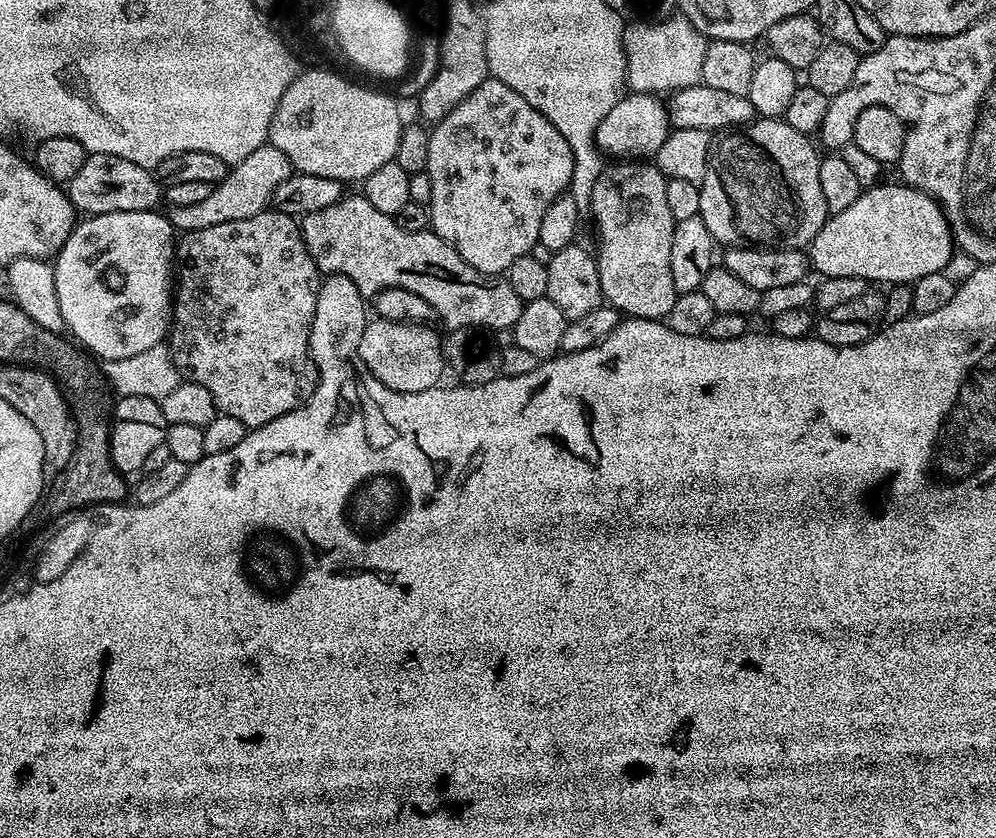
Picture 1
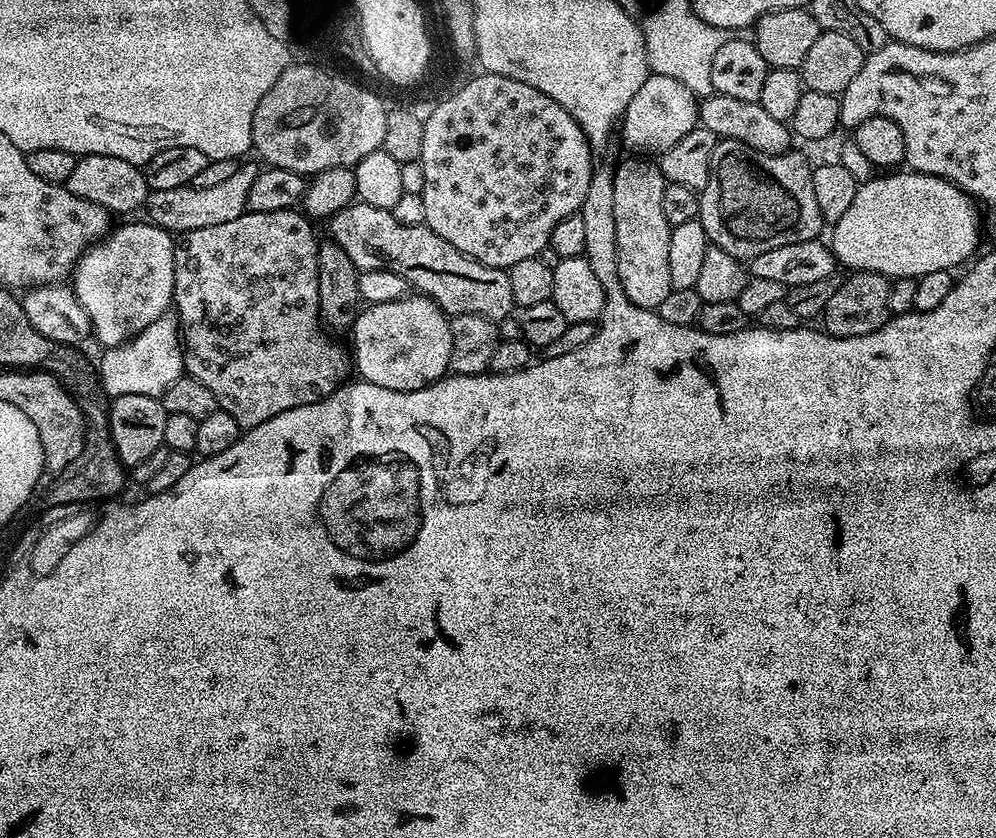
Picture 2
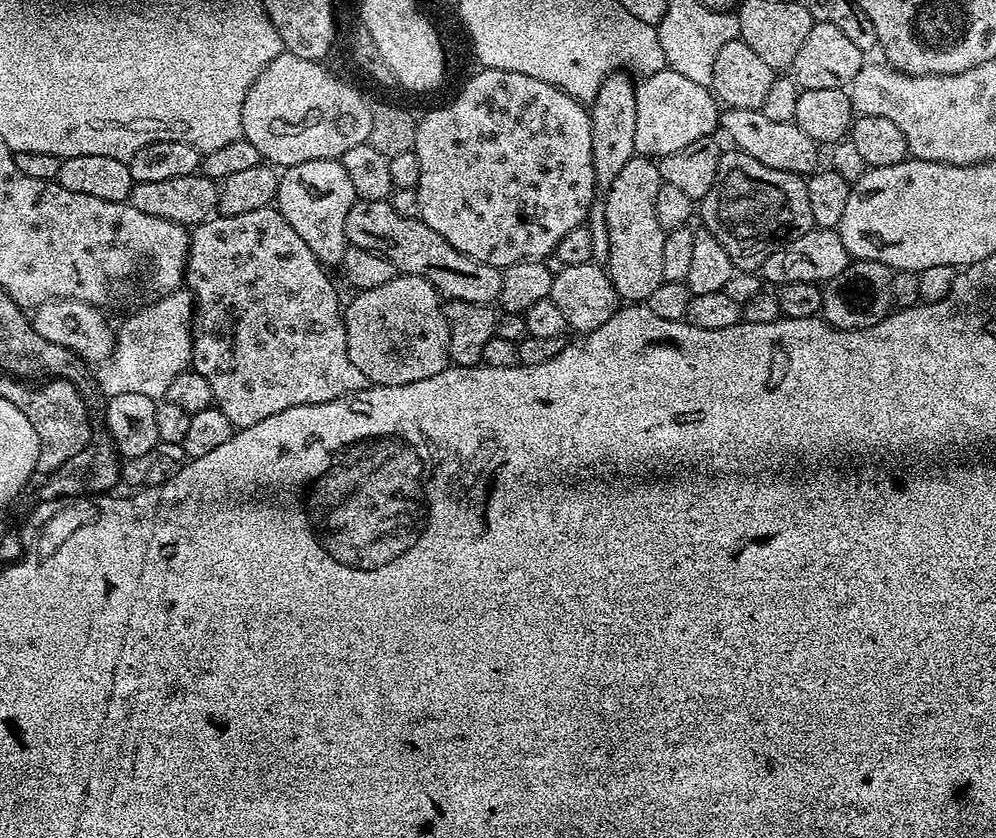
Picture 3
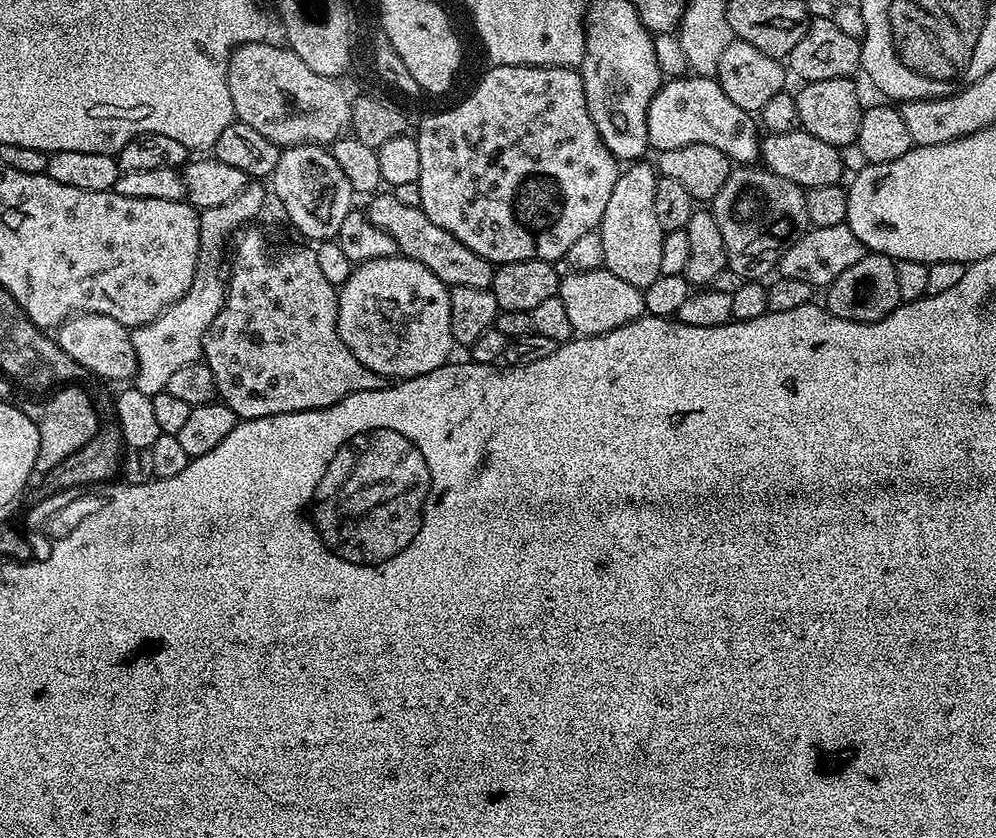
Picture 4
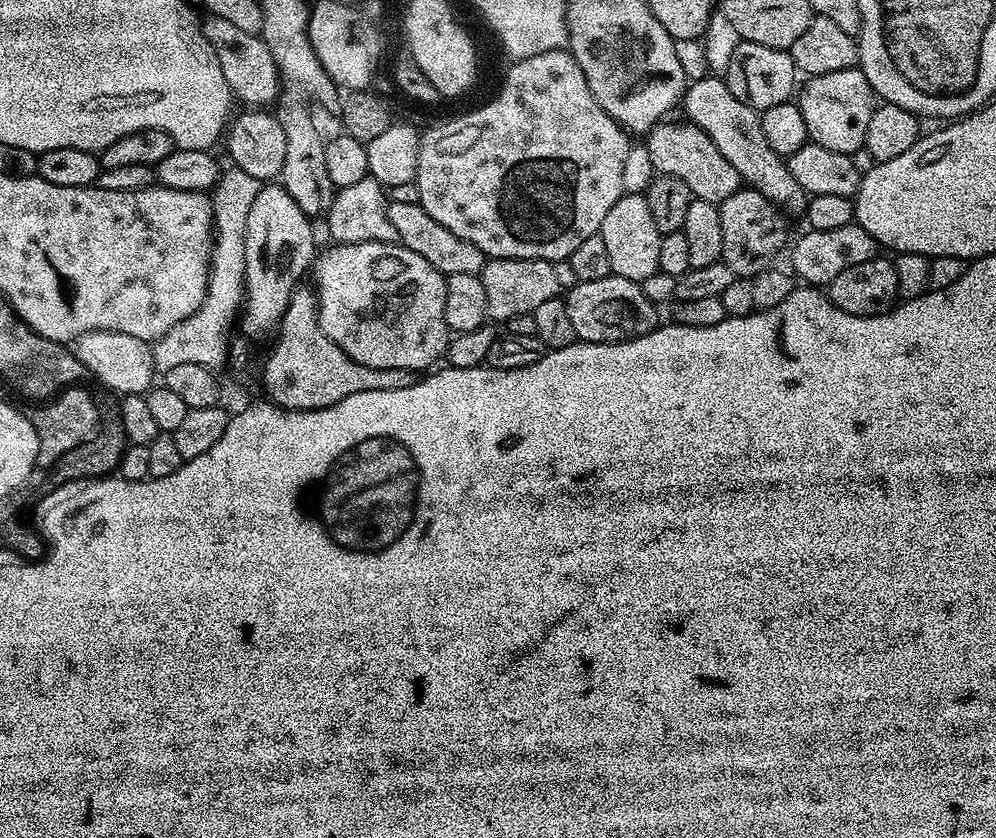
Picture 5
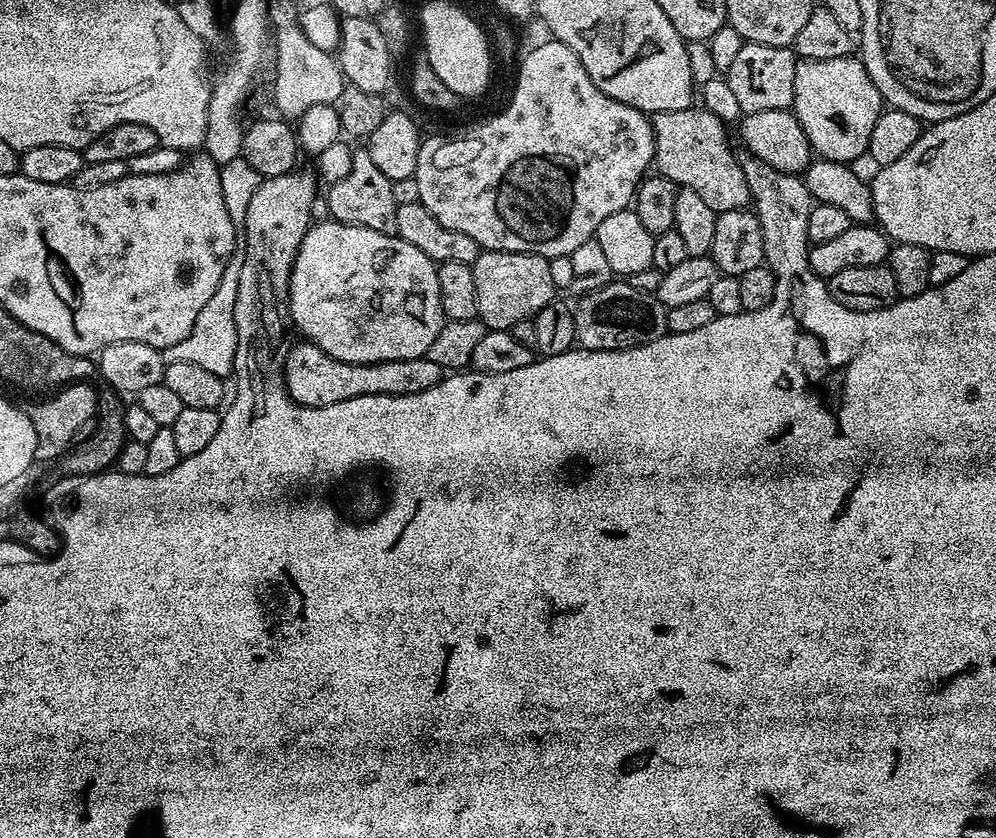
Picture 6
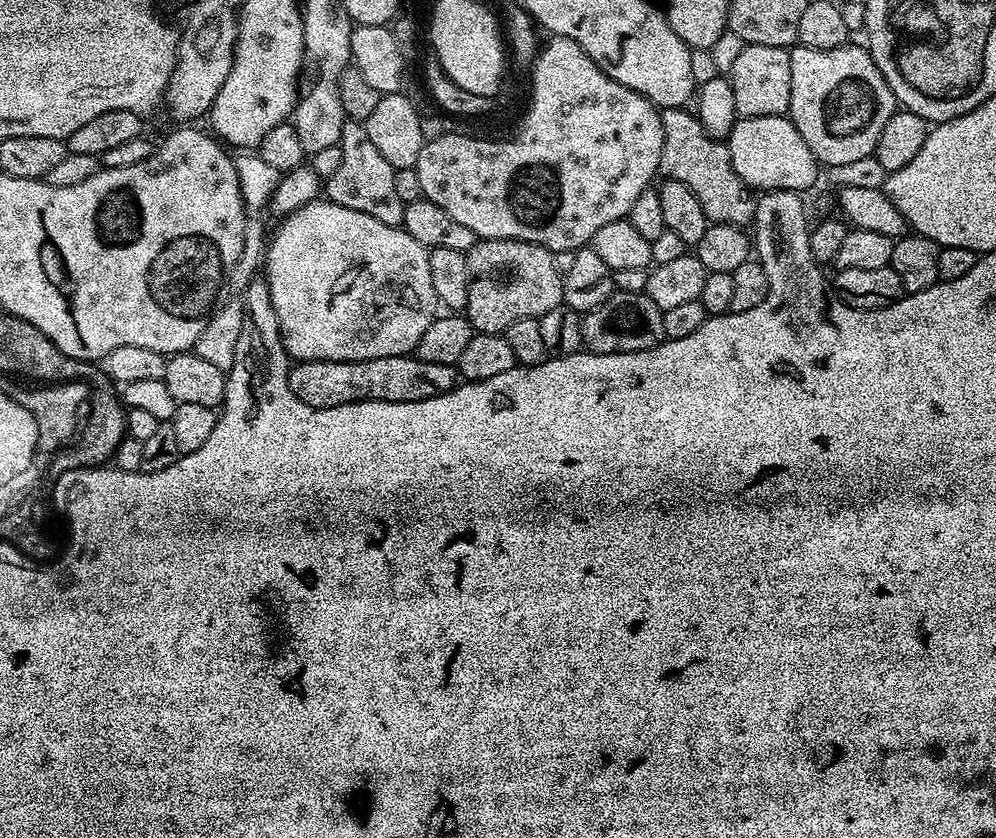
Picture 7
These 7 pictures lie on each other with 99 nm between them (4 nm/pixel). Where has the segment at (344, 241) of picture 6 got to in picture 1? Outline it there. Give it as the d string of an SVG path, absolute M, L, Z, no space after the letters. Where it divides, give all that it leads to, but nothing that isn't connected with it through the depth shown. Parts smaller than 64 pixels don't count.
M372 318L367 321L360 335L360 357L367 375L378 378L382 386L395 392L421 392L437 387L441 383L440 375L446 372L446 348L442 336L435 332L435 327L426 324L403 324Z

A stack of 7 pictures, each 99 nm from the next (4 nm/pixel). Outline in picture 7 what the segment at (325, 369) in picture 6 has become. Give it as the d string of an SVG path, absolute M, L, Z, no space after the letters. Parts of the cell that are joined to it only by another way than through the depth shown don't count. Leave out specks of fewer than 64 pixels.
M415 355L370 358L354 362L301 360L288 370L290 390L311 408L346 406L363 400L382 402L418 402L446 394L458 383L458 372L451 364L422 362Z

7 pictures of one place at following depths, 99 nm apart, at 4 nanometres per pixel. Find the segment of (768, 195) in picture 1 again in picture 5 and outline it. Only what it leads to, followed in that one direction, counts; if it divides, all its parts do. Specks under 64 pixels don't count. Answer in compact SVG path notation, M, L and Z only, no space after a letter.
M747 186L730 194L718 207L722 218L722 262L732 271L733 277L751 278L773 267L775 260L772 259L783 248L785 251L790 240L785 213L761 192Z

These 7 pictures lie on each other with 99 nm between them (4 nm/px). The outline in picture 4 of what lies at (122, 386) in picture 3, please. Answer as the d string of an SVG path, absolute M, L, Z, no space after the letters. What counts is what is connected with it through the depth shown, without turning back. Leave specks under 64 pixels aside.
M200 220L200 249L190 290L186 290L181 300L171 304L161 316L151 320L149 324L131 329L136 355L134 387L142 390L142 394L152 397L165 391L174 370L187 364L195 364L201 359L206 330L210 330L210 324L214 322L214 318L218 318L218 310L222 310L224 305L226 249L235 231L232 220Z

